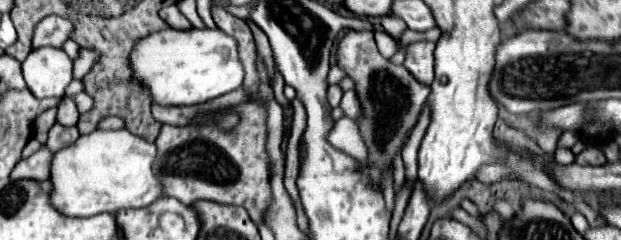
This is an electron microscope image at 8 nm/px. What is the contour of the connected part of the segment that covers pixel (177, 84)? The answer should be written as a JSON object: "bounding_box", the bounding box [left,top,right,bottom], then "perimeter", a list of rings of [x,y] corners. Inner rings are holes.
{"bounding_box":[129,30,243,106],"perimeter":[[[157,30],[135,44],[129,58],[131,76],[149,92],[159,106],[191,106],[237,90],[243,84],[243,64],[239,62],[237,42],[223,30]]]}

